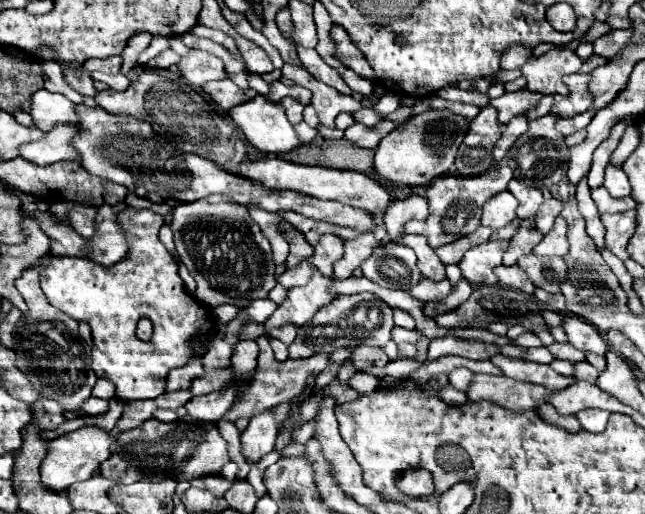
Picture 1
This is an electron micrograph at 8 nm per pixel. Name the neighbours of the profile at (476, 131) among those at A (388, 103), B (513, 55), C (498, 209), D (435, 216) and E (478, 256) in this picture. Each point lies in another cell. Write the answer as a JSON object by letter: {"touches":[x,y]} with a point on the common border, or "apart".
{"A":"apart","B":"apart","C":"apart","D":{"touches":[473,174]},"E":"apart"}

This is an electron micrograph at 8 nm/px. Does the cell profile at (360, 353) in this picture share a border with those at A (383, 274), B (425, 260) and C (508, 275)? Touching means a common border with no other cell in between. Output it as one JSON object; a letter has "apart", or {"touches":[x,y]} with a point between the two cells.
{"A":"apart","B":"apart","C":"apart"}

